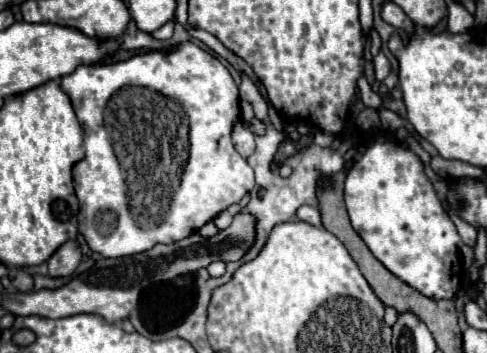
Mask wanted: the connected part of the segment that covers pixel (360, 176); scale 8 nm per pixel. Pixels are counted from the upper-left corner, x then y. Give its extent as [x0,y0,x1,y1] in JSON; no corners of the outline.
[346,135,462,299]

